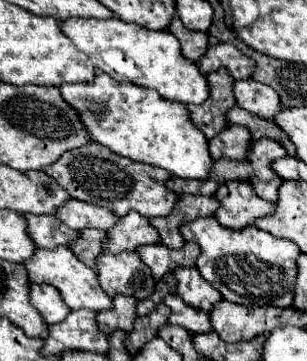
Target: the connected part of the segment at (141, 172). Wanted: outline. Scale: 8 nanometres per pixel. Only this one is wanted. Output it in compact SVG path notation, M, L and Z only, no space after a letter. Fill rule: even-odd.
M89 143L63 153L59 161L43 171L53 177L69 193L69 197L109 209L117 217L123 217L129 211L137 211L143 217L165 217L177 201L177 195L165 187L165 181L169 179L165 169L119 157L99 143Z

